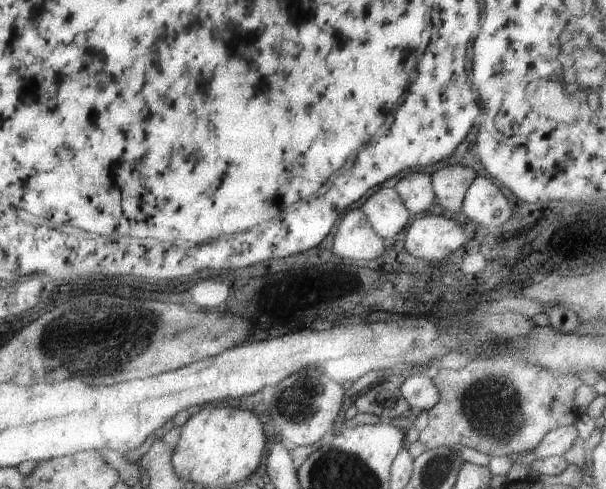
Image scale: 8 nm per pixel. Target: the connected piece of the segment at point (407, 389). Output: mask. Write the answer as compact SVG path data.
M421 375L409 376L401 386L401 396L410 408L429 410L440 401L440 390L433 384L433 379Z

